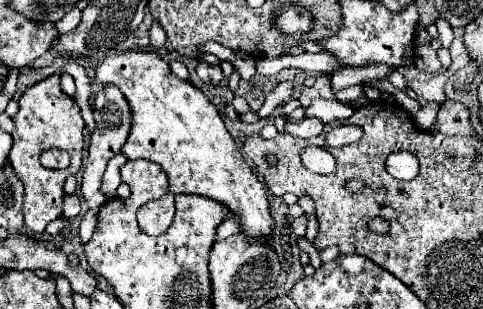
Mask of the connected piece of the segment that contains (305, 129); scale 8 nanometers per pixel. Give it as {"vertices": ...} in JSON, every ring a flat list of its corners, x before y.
{"vertices":[[306,116,300,122,286,120,286,124,284,124,284,132,288,132,290,136,296,136,296,138,314,138,322,132,322,128,324,128,324,124,320,120,306,118]]}

